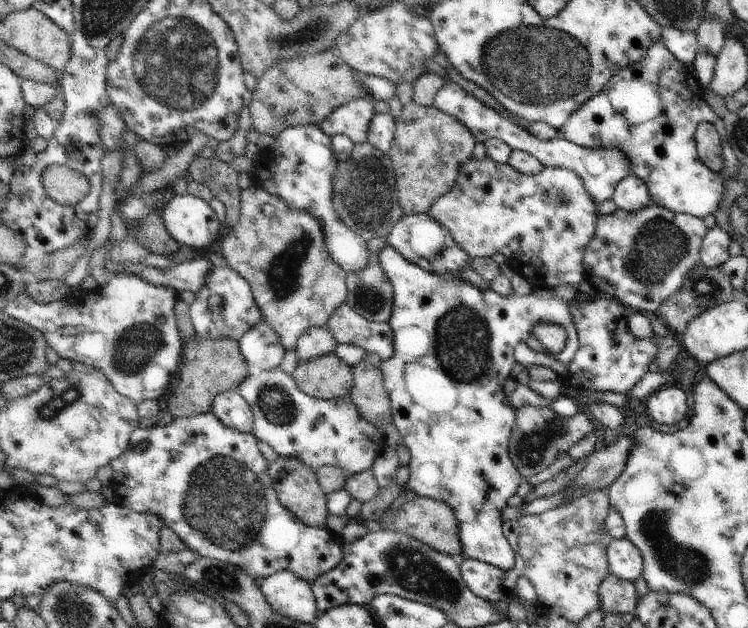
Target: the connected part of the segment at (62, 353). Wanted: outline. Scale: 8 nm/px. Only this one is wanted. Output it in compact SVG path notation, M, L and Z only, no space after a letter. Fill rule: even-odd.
M126 272L112 276L110 281L94 291L83 290L71 293L52 304L40 304L34 298L30 298L28 292L20 292L18 298L11 300L3 311L40 331L47 346L54 348L60 358L82 362L89 368L104 372L118 394L140 404L148 398L158 401L165 394L170 393L177 378L185 343L174 314L179 299L180 293L174 288L154 286L138 278L136 274Z

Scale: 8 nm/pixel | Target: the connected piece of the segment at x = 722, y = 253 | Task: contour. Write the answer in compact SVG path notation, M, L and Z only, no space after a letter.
M716 224L703 238L700 260L708 268L721 267L729 256L729 244L732 238L726 230Z

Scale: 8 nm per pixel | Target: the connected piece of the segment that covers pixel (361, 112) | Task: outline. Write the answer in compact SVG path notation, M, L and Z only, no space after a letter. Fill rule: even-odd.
M354 98L338 106L320 123L320 128L330 137L344 134L354 143L364 143L367 141L370 123L375 114L372 98Z

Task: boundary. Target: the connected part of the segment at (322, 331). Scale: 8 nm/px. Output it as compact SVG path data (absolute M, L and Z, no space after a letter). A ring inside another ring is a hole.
M328 326L309 328L295 346L299 362L330 354L338 348L339 343Z

